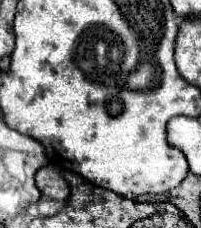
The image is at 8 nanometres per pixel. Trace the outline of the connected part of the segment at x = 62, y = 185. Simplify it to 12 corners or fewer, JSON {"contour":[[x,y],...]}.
{"contour":[[54,165],[38,169],[36,187],[50,199],[68,199],[68,181]]}

